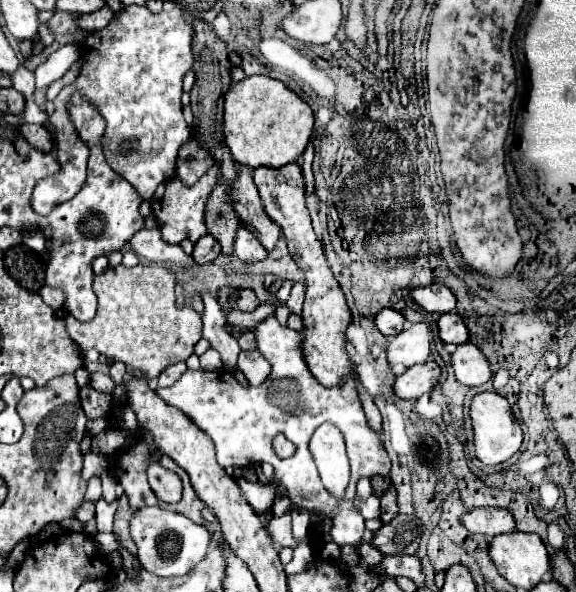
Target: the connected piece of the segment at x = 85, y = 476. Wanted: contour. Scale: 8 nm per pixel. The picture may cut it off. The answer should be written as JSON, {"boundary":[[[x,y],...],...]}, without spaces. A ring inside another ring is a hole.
{"boundary":[[[89,451],[89,453],[85,455],[85,461],[83,461],[81,479],[83,479],[85,483],[89,483],[91,477],[101,475],[105,469],[107,469],[107,461],[105,461],[105,457],[99,457],[99,455],[95,455],[93,451]]]}

